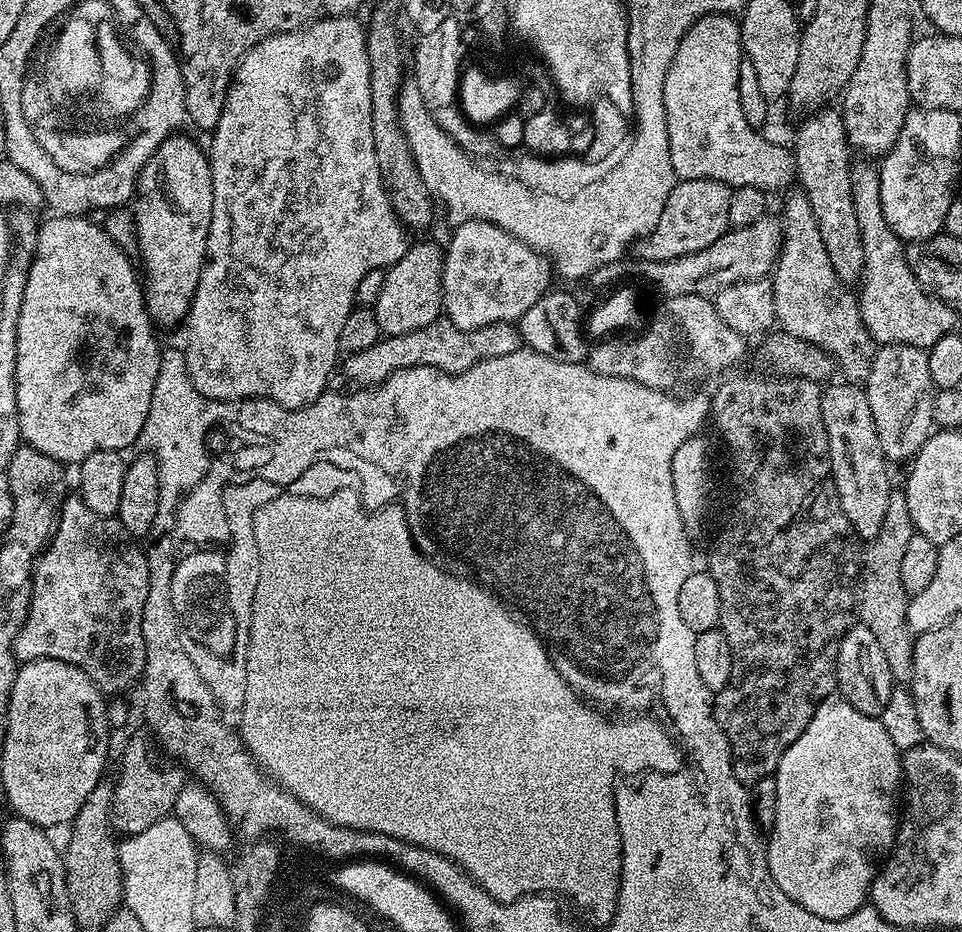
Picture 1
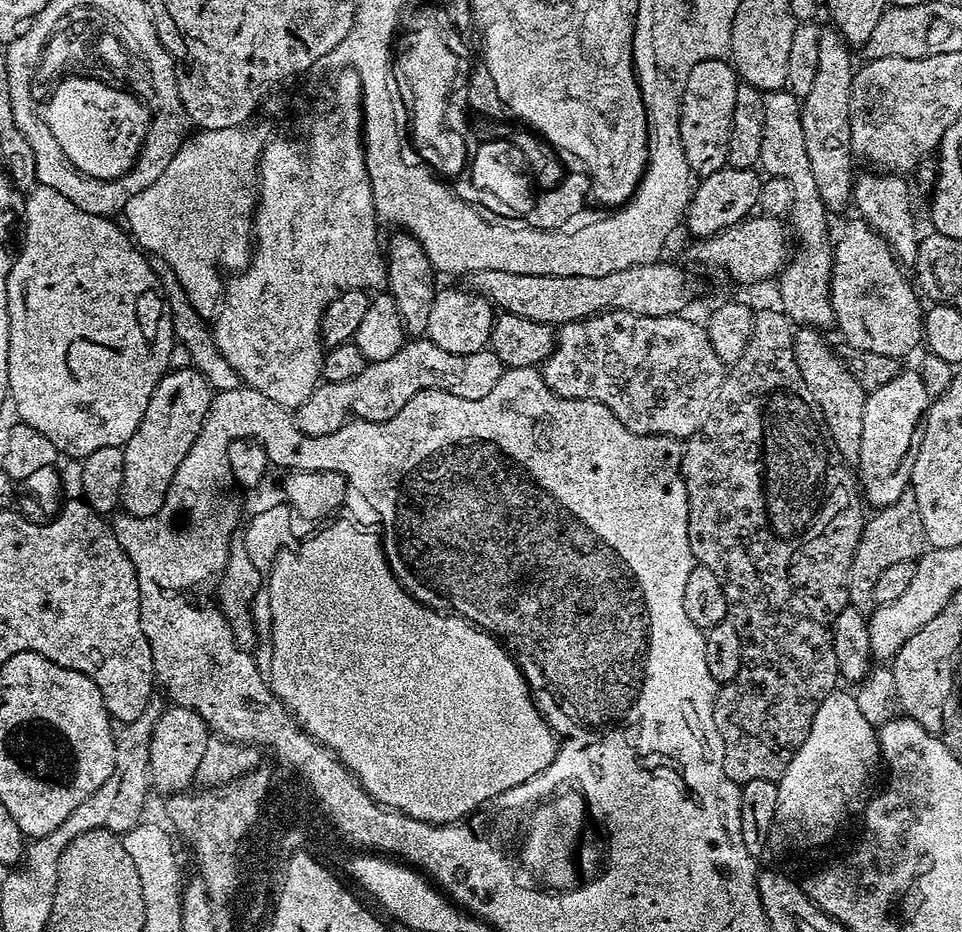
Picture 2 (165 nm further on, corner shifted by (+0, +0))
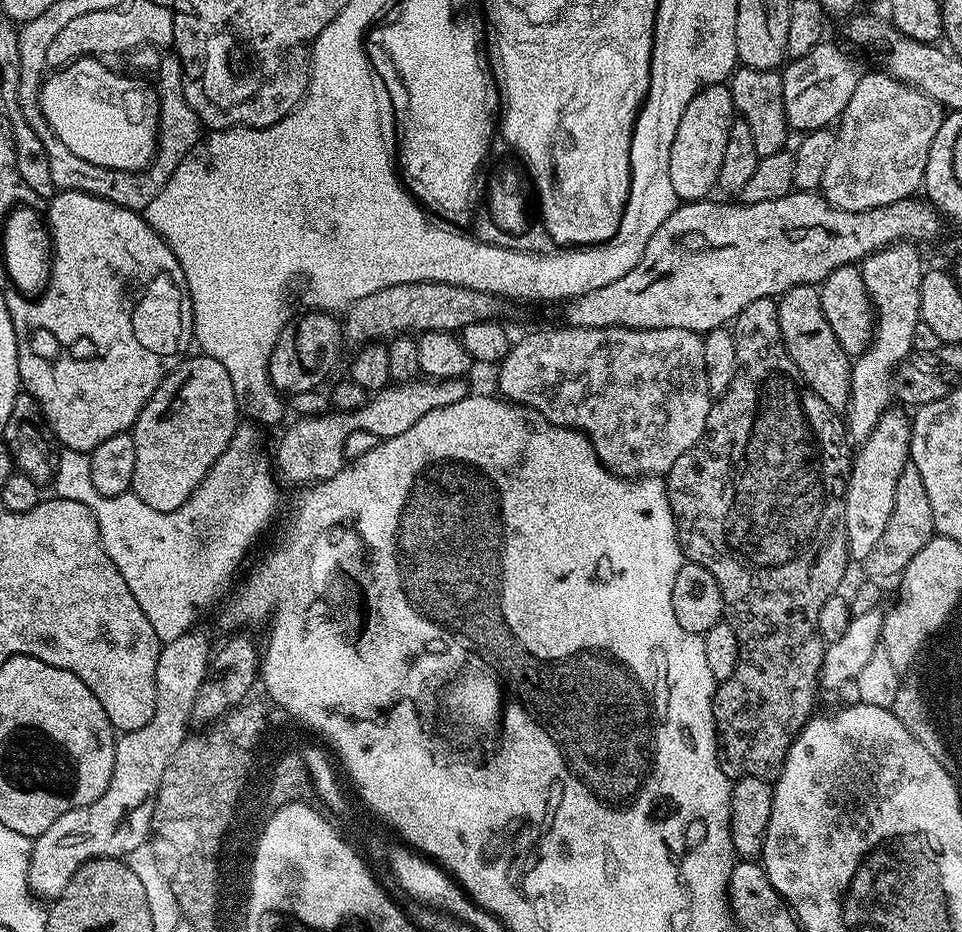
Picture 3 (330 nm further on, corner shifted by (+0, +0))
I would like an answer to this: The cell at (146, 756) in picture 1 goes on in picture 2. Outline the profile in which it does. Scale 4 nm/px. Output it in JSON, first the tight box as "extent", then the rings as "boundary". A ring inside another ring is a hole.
{"extent":[150,706,210,794],"boundary":[[[168,706],[156,719],[150,742],[150,778],[151,787],[163,794],[175,794],[193,787],[197,779],[198,766],[205,753],[210,729],[204,719],[194,710],[179,706]]]}

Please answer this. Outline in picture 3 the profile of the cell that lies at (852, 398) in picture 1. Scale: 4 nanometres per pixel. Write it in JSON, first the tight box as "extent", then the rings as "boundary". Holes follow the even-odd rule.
{"extent":[776,284,852,409],"boundary":[[[814,284],[794,286],[779,297],[776,309],[778,310],[778,326],[782,330],[782,342],[794,366],[798,366],[805,384],[831,408],[847,409],[850,398],[852,360],[842,350],[838,338],[834,338],[834,330],[830,330],[830,322],[826,322],[826,314],[822,314],[819,287]]]}

